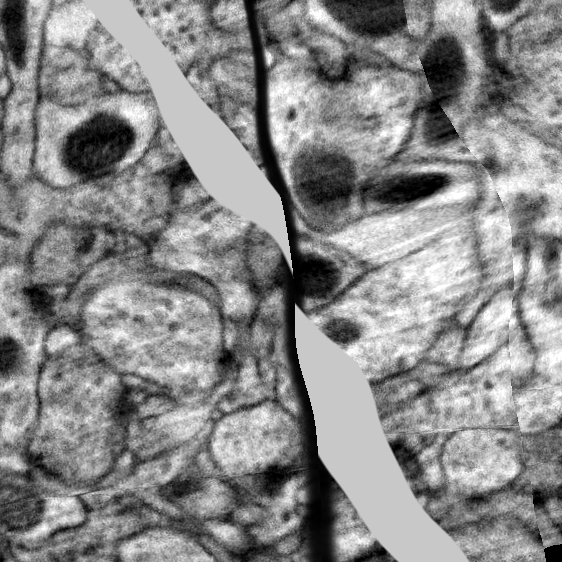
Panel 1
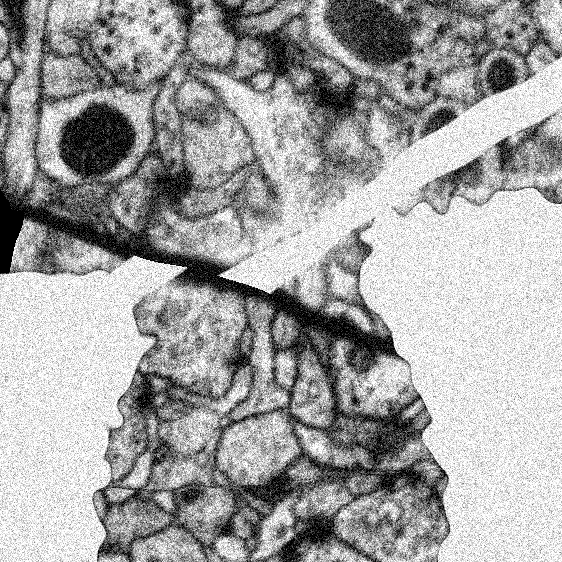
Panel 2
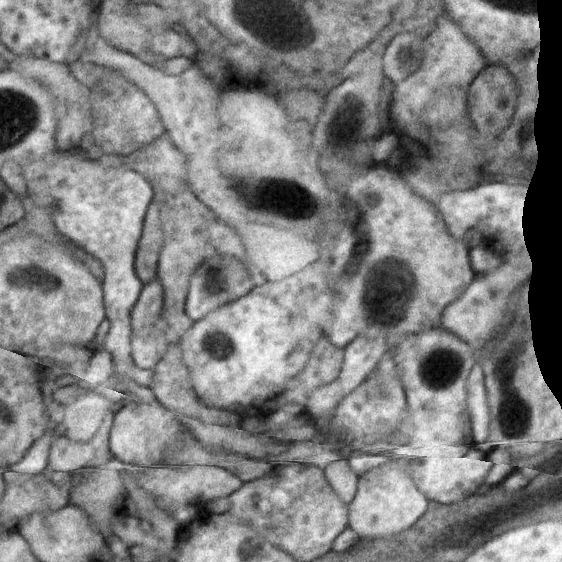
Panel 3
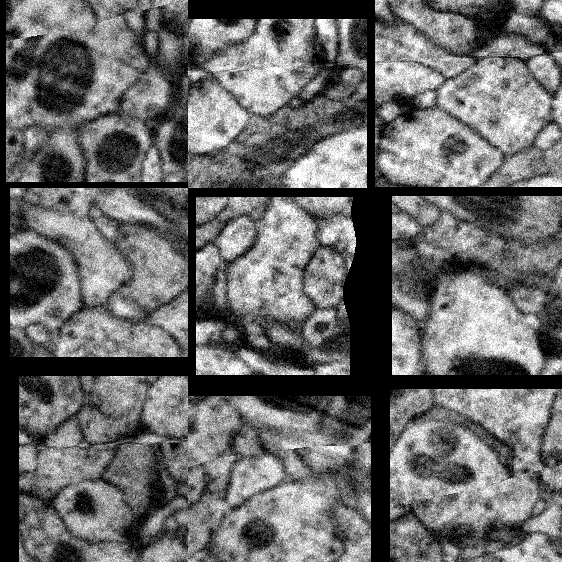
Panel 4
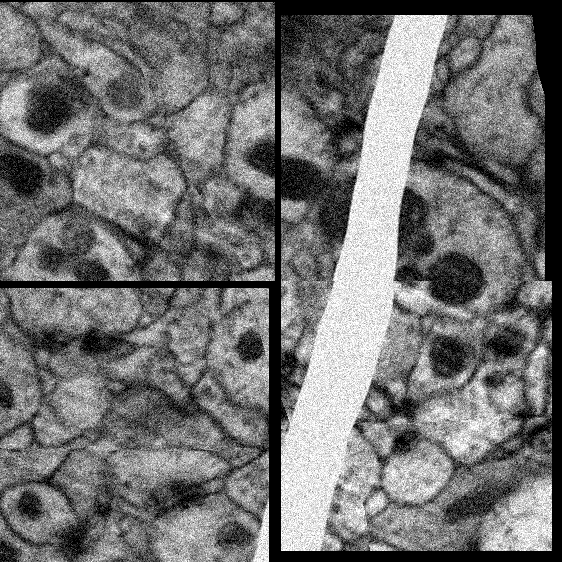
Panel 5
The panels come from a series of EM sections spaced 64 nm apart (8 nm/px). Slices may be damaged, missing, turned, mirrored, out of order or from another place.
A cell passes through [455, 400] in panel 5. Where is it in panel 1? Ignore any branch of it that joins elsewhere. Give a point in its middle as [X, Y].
[556, 295]

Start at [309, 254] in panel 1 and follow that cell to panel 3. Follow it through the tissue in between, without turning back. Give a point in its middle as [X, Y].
[218, 282]

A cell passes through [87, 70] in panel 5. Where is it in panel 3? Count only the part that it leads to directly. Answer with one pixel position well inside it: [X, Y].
[74, 115]

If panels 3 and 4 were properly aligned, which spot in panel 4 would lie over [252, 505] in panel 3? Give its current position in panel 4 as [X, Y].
[455, 101]

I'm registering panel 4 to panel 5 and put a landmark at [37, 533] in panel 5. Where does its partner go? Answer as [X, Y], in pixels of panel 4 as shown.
[95, 531]

